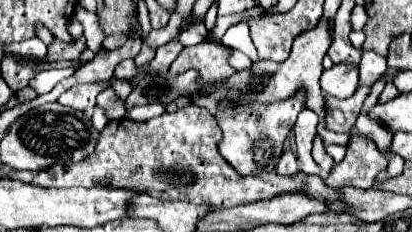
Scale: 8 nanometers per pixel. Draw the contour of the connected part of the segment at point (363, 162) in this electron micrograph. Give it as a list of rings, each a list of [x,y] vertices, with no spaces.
[[[353,135],[347,143],[347,153],[341,163],[337,163],[329,177],[329,187],[359,187],[359,189],[371,189],[375,183],[375,177],[387,167],[387,159],[381,155],[381,151],[375,149],[375,141],[369,137]]]

